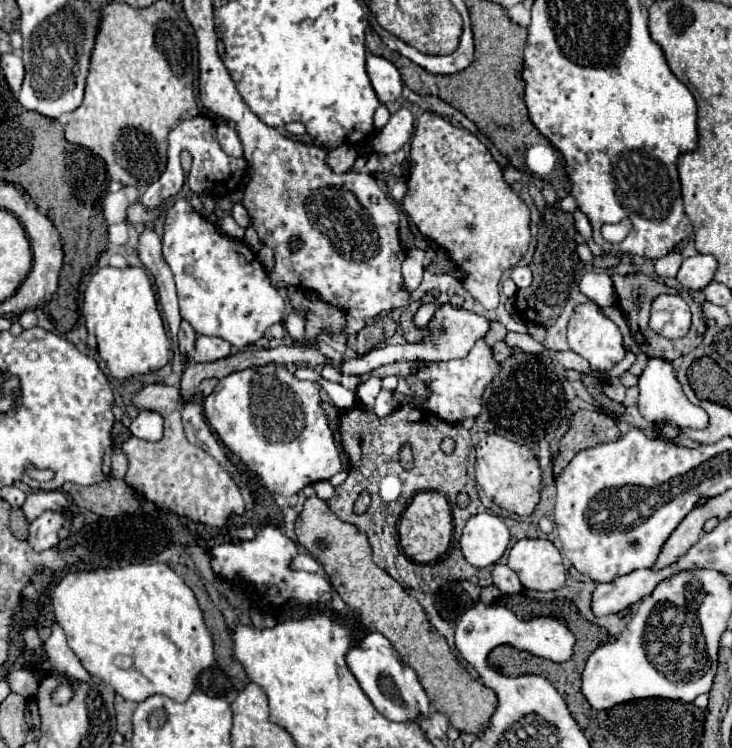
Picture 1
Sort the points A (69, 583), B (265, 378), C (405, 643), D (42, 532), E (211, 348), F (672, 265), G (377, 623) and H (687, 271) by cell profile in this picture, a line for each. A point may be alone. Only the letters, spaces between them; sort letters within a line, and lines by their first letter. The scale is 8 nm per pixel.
A
B
C G
D
E
F
H

